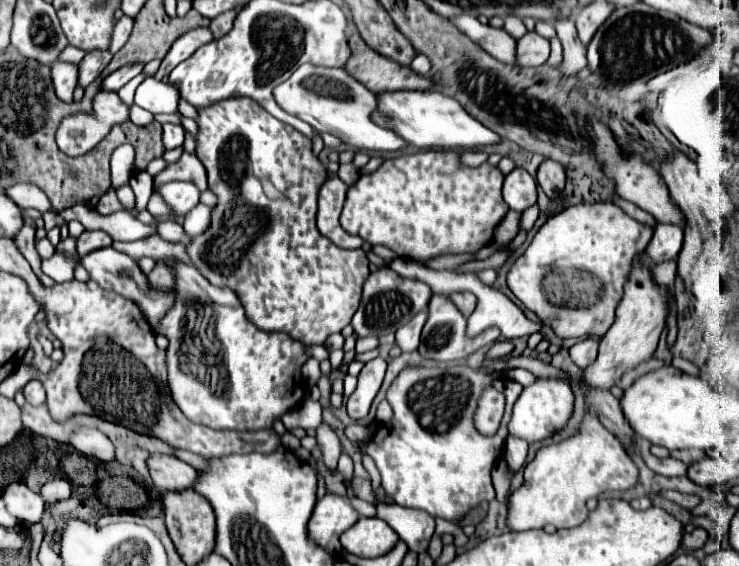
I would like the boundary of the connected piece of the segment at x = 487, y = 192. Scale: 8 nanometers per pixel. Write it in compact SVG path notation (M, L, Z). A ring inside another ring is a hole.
M425 150L385 160L375 172L363 174L347 192L341 212L341 226L347 234L359 236L369 244L381 244L401 258L425 262L443 254L477 254L493 242L495 228L509 206L501 196L503 172L497 166L481 164L477 168L461 164L459 150Z

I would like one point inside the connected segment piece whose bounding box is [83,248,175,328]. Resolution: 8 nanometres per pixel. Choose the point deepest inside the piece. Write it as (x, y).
(113, 270)

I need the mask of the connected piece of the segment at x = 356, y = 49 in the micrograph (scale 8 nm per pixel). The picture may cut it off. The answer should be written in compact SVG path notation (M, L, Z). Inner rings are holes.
M353 32L349 36L351 58L343 66L347 74L351 74L357 82L367 86L367 90L379 92L395 92L395 90L429 90L431 80L415 74L411 68L401 66L375 50L371 50L363 38Z

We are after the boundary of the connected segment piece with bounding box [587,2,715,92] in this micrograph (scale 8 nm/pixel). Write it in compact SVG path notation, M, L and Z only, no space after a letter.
M643 2L617 8L611 18L597 30L593 36L587 60L589 68L603 76L605 88L611 92L619 92L623 86L629 86L633 82L647 82L655 74L667 72L685 60L691 60L699 48L711 44L715 36L711 30L699 28L695 24L683 22L679 16L663 10L655 10Z

